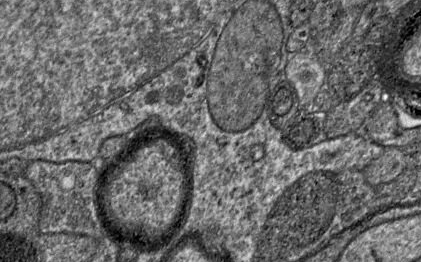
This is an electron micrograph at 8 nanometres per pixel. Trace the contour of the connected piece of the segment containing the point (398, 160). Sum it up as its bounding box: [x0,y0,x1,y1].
[362,147,405,187]

